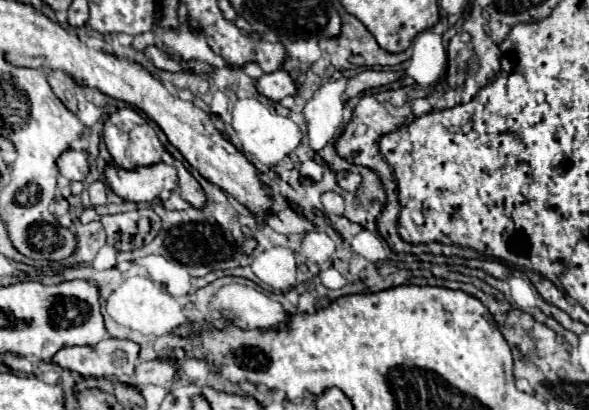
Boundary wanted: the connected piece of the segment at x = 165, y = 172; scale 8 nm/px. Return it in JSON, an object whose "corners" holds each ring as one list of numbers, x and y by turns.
{"corners":[[156,163,150,167,138,167,134,171,124,171,114,165,104,171,110,189,126,201,146,203,154,201,162,191,176,191,176,169,166,163]]}

